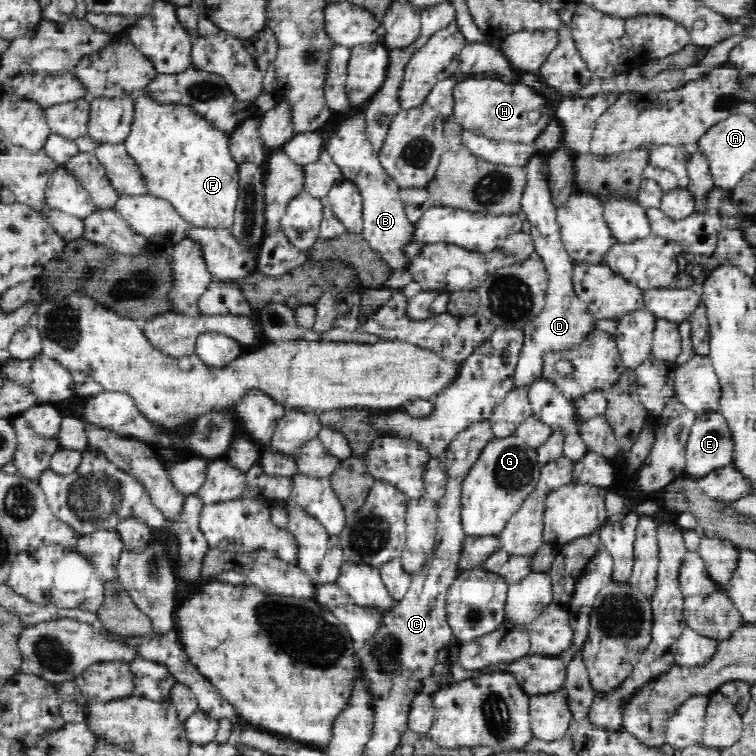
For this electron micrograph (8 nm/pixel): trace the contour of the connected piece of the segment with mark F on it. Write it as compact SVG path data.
M136 93L136 114L134 122L131 126L131 131L125 137L124 143L130 156L136 161L140 173L142 173L145 185L146 194L162 199L170 203L170 207L174 207L174 211L180 215L180 218L185 223L188 223L190 227L194 228L208 228L214 230L226 230L231 229L235 223L235 212L239 199L239 162L232 156L230 148L230 137L224 131L219 131L217 128L212 127L212 124L202 116L198 115L196 111L190 109L190 107L180 105L158 105L158 103L148 99L143 93Z

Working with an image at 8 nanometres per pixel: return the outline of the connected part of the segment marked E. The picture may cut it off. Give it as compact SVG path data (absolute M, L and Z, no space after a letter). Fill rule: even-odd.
M720 412L695 416L685 453L685 475L692 478L732 463L730 429Z

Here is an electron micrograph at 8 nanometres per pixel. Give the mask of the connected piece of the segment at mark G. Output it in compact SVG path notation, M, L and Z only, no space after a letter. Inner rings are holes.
M517 436L494 439L486 445L461 486L461 525L467 537L498 537L522 503L539 486L542 463L537 451Z

